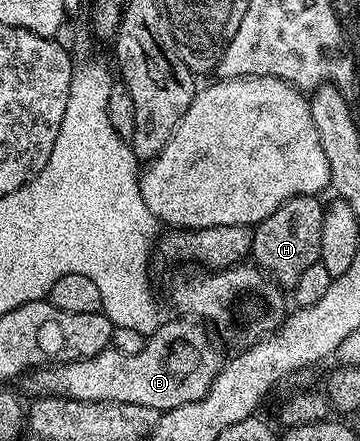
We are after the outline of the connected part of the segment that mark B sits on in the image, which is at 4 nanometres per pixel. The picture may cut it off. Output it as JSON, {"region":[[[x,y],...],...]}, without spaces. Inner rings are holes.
{"region":[[[161,322],[154,334],[147,336],[142,353],[127,355],[109,349],[82,361],[33,370],[23,380],[24,387],[36,397],[55,395],[87,403],[142,405],[161,413],[178,405],[190,405],[208,395],[210,385],[222,370],[222,358],[215,345],[202,328],[195,327],[200,325],[192,323]]]}

